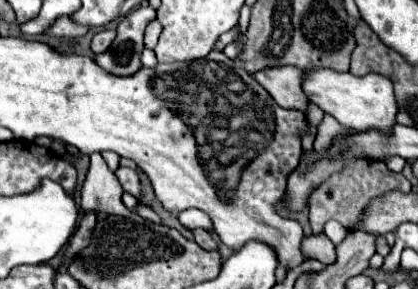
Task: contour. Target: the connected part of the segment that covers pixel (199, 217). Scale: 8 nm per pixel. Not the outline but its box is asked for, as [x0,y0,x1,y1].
[179,209,213,233]

